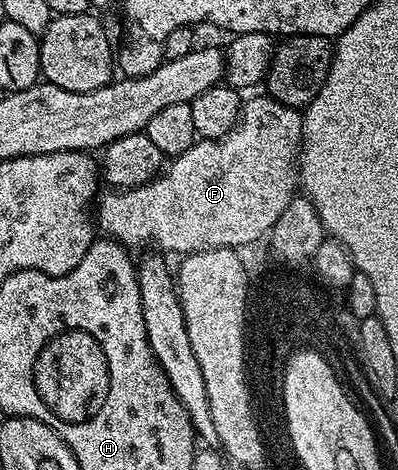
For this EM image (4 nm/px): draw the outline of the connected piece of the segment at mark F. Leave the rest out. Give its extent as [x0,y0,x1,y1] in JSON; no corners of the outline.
[93,93,303,257]

